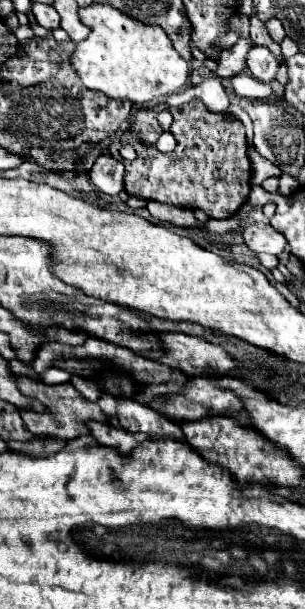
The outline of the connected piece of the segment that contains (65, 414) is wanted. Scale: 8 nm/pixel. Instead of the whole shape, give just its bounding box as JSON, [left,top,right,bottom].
[20,378,106,440]

